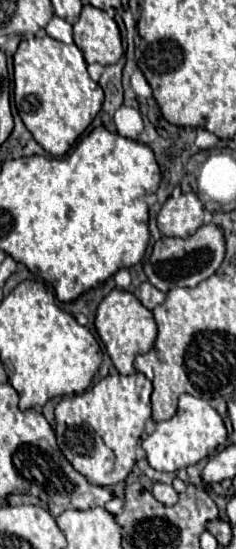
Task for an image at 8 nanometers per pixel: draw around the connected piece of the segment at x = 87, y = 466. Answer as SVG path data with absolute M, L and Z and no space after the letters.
M141 373L107 375L81 395L65 397L55 407L57 445L67 461L93 485L125 481L135 465L135 445L151 417L151 383Z

